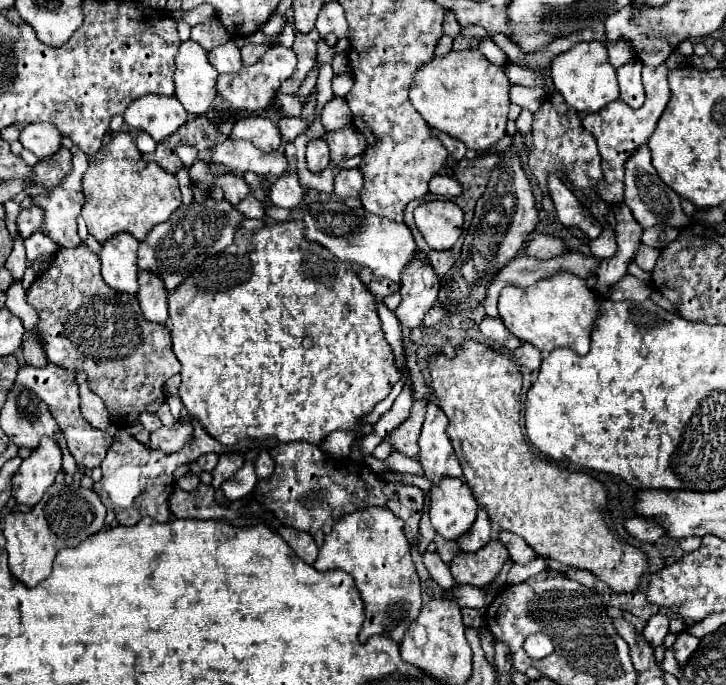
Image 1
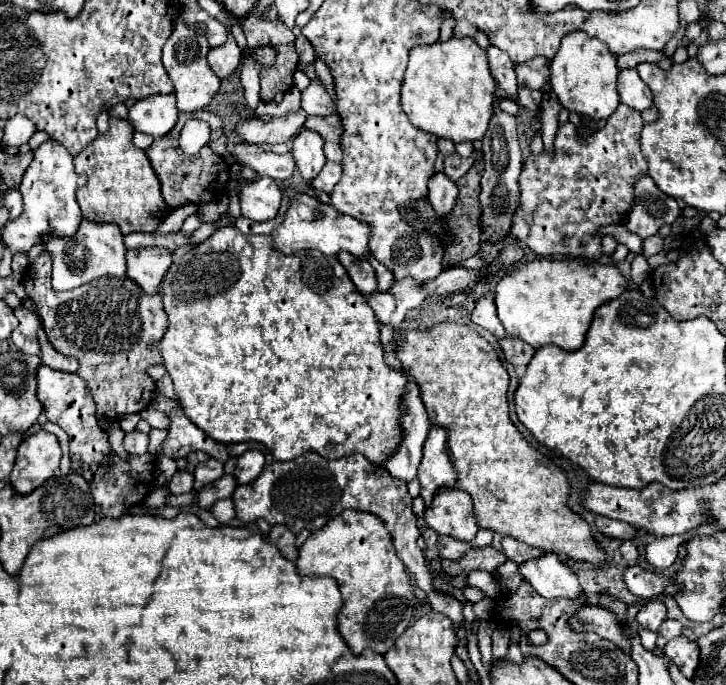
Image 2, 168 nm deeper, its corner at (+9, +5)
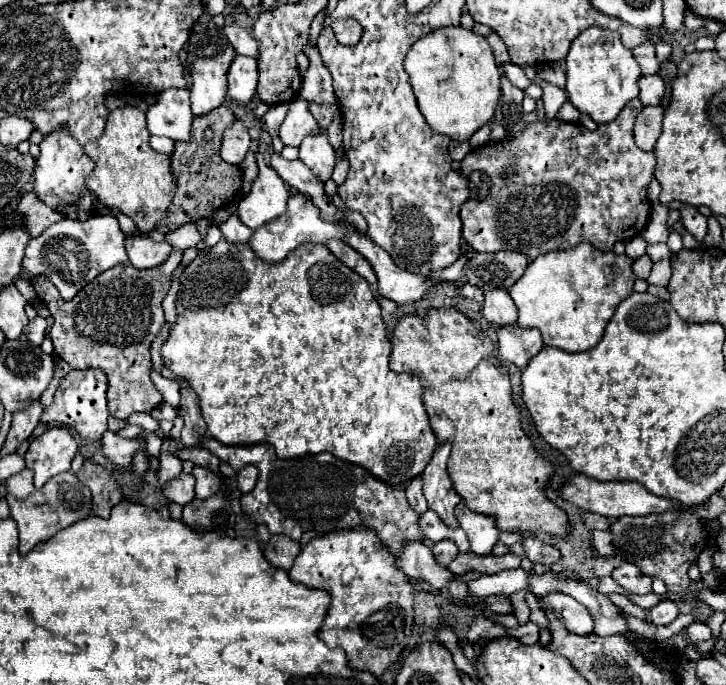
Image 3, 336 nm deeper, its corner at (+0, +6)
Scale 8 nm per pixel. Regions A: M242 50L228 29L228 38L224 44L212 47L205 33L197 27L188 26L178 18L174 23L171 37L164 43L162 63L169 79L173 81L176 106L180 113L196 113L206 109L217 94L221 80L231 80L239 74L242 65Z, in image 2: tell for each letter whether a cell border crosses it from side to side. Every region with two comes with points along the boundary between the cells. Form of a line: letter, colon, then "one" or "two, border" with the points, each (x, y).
A: two, border (211, 46), (207, 53), (207, 63), (221, 79)

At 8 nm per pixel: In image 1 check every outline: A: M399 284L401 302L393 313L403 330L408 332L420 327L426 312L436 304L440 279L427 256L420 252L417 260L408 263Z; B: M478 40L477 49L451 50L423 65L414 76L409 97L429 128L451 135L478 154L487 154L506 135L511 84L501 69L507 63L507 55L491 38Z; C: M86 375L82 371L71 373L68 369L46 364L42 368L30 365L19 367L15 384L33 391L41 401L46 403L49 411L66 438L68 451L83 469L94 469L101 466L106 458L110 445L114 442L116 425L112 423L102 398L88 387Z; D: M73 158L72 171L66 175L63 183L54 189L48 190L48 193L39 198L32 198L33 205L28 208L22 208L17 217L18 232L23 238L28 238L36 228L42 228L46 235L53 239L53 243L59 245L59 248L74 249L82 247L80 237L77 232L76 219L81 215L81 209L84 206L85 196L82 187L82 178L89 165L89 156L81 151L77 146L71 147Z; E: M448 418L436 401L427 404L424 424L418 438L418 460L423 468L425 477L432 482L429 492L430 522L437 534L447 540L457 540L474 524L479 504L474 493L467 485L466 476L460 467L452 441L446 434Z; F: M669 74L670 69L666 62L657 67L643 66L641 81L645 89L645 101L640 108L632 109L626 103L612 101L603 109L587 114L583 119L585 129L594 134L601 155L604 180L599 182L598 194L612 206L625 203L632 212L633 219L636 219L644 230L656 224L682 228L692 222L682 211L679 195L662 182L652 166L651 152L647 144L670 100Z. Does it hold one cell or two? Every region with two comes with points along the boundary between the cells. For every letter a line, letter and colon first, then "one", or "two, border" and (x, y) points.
A: one
B: two, border (479, 48), (489, 60), (500, 68)
C: two, border (75, 374), (81, 415), (95, 428), (106, 430), (113, 435)
D: two, border (33, 204), (37, 205), (44, 212), (41, 227)
E: two, border (465, 482), (459, 478), (444, 475), (432, 483)
F: two, border (646, 144), (640, 144), (624, 161), (622, 180), (623, 201)

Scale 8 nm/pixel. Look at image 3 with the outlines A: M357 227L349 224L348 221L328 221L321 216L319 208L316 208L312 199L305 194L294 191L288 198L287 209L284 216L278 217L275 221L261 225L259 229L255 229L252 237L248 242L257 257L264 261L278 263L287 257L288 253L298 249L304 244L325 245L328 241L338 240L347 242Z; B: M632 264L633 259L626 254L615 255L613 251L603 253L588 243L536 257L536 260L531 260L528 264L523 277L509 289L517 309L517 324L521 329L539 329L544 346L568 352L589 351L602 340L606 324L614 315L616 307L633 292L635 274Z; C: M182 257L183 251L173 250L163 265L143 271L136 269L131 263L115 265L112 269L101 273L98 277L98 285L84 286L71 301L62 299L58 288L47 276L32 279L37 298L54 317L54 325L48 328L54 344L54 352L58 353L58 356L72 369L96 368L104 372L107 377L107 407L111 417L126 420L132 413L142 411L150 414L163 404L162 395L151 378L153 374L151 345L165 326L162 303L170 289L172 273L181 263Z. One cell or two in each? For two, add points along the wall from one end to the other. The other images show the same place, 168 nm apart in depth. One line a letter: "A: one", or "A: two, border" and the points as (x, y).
A: one
B: one
C: one

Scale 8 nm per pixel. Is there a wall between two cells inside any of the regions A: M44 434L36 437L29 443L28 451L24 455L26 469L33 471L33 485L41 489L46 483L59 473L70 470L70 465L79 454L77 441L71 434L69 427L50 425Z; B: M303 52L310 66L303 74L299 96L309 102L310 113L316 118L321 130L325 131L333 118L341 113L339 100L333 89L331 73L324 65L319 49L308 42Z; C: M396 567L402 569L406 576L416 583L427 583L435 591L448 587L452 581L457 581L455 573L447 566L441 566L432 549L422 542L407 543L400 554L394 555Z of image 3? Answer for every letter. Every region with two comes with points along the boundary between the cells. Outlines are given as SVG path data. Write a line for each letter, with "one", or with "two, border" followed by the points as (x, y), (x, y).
A: one
B: two, border (309, 103), (324, 104), (338, 104)
C: one

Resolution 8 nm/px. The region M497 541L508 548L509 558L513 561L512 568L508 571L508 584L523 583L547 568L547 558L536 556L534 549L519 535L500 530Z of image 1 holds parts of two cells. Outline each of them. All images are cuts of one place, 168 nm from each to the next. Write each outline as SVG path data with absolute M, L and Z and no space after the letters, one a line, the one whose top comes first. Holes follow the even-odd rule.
M500 530L497 541L500 541L508 548L509 558L513 562L526 564L537 557L534 549L515 533Z
M537 556L532 559L532 562L519 564L513 562L512 568L508 571L507 583L520 584L526 581L529 577L541 573L547 568L548 560L545 557Z

